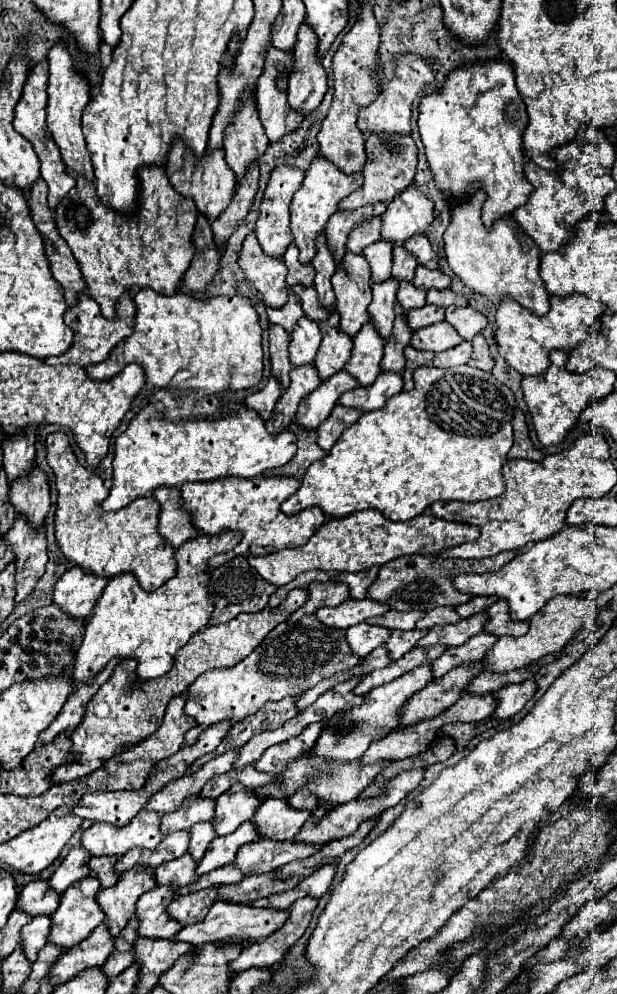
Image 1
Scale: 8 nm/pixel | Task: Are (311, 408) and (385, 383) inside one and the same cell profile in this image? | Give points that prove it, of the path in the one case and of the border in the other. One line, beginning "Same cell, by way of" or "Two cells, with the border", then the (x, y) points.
Two cells, with the border (338, 403), (338, 400), (340, 399), (340, 396), (342, 396), (342, 394), (345, 394), (348, 390), (353, 390), (354, 388), (357, 388), (359, 385)

